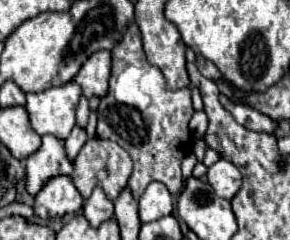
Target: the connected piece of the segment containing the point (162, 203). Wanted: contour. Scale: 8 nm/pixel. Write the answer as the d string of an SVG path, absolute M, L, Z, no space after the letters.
M152 182L138 200L138 214L142 224L168 216L172 208L174 208L174 200L162 182Z

